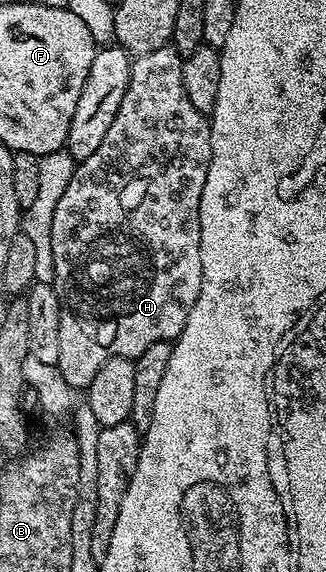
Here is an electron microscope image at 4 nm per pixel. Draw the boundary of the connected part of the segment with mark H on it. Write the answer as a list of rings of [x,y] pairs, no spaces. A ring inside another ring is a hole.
[[[171,44],[163,48],[155,48],[155,52],[136,55],[132,59],[133,67],[127,84],[127,92],[123,92],[123,104],[119,104],[119,112],[115,112],[115,120],[111,128],[107,128],[107,136],[99,143],[92,156],[76,163],[76,170],[71,176],[62,199],[55,207],[54,220],[51,225],[51,249],[54,256],[54,280],[52,287],[59,296],[59,360],[56,368],[74,388],[88,388],[95,372],[107,364],[112,358],[132,358],[136,360],[140,354],[147,352],[151,344],[173,342],[183,332],[187,324],[187,316],[191,316],[191,308],[201,291],[203,264],[201,263],[201,229],[199,228],[199,200],[203,196],[203,184],[207,184],[207,168],[211,164],[213,151],[213,133],[209,127],[210,119],[187,100],[187,88],[183,88],[183,59]]]

